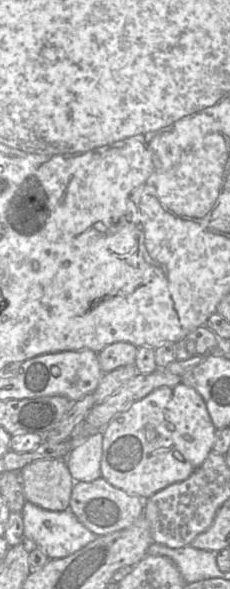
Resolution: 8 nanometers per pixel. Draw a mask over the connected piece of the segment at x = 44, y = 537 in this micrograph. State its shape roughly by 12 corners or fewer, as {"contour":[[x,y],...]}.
{"contour":[[26,501],[24,539],[49,559],[67,557],[97,535],[70,510]]}

